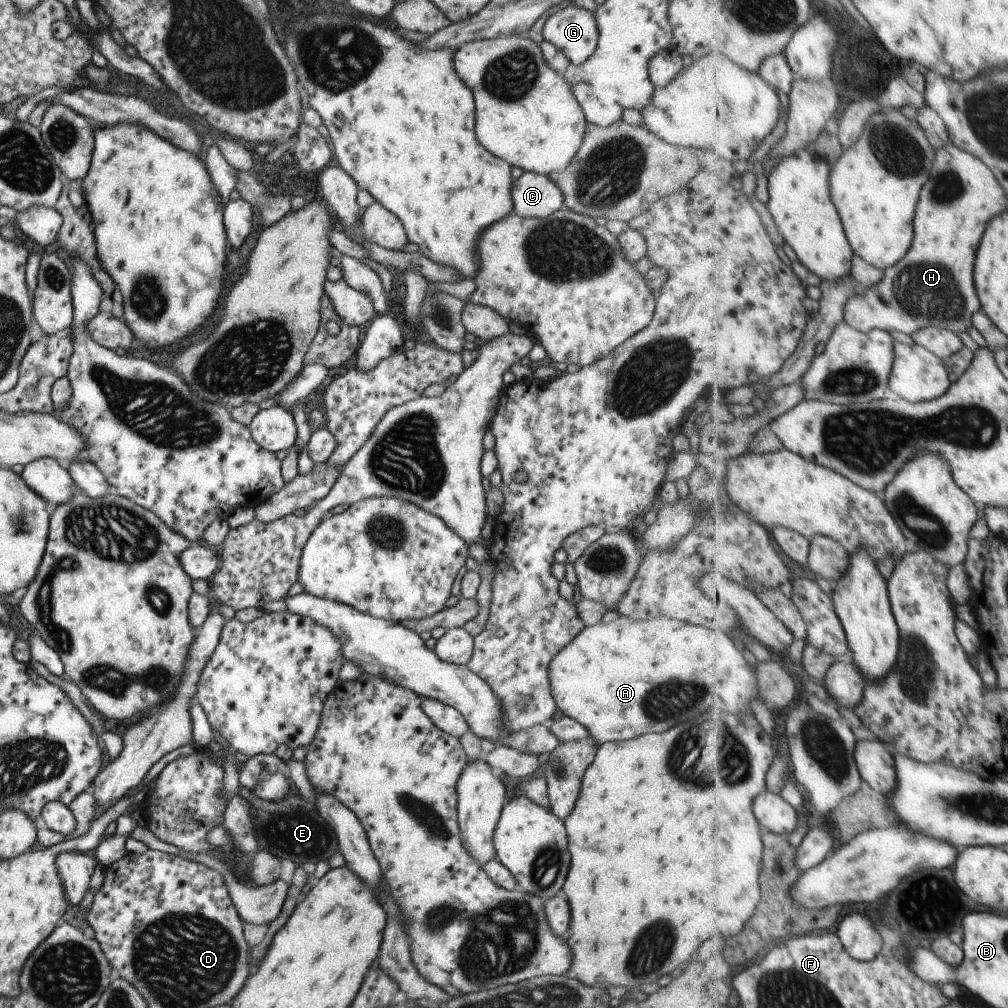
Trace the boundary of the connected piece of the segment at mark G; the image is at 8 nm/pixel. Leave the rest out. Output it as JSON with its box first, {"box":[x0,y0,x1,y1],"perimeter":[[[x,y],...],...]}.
{"box":[541,3,598,64],"perimeter":[[[566,3],[561,4],[561,9],[549,15],[543,22],[541,30],[542,40],[547,40],[547,42],[551,42],[553,46],[559,48],[571,64],[585,62],[595,50],[598,38],[595,16],[594,13],[583,8]]]}

